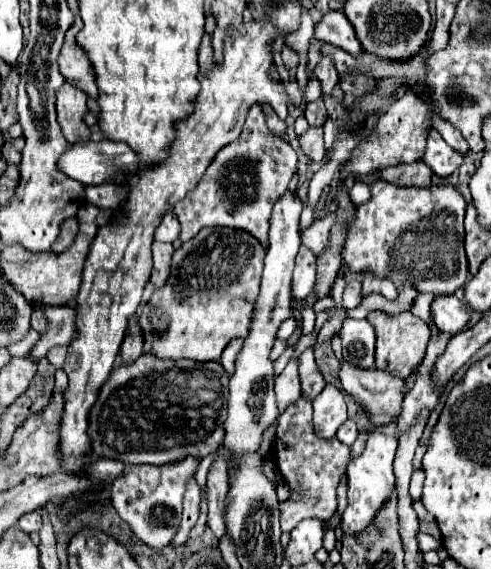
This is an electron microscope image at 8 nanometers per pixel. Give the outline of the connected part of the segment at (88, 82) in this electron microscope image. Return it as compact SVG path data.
M75 21L71 29L67 31L65 43L59 53L59 71L65 77L67 83L79 87L81 91L87 93L87 97L95 99L97 97L97 85L95 85L95 73L93 67L87 59L87 55L75 45L75 33L81 29L81 23Z

